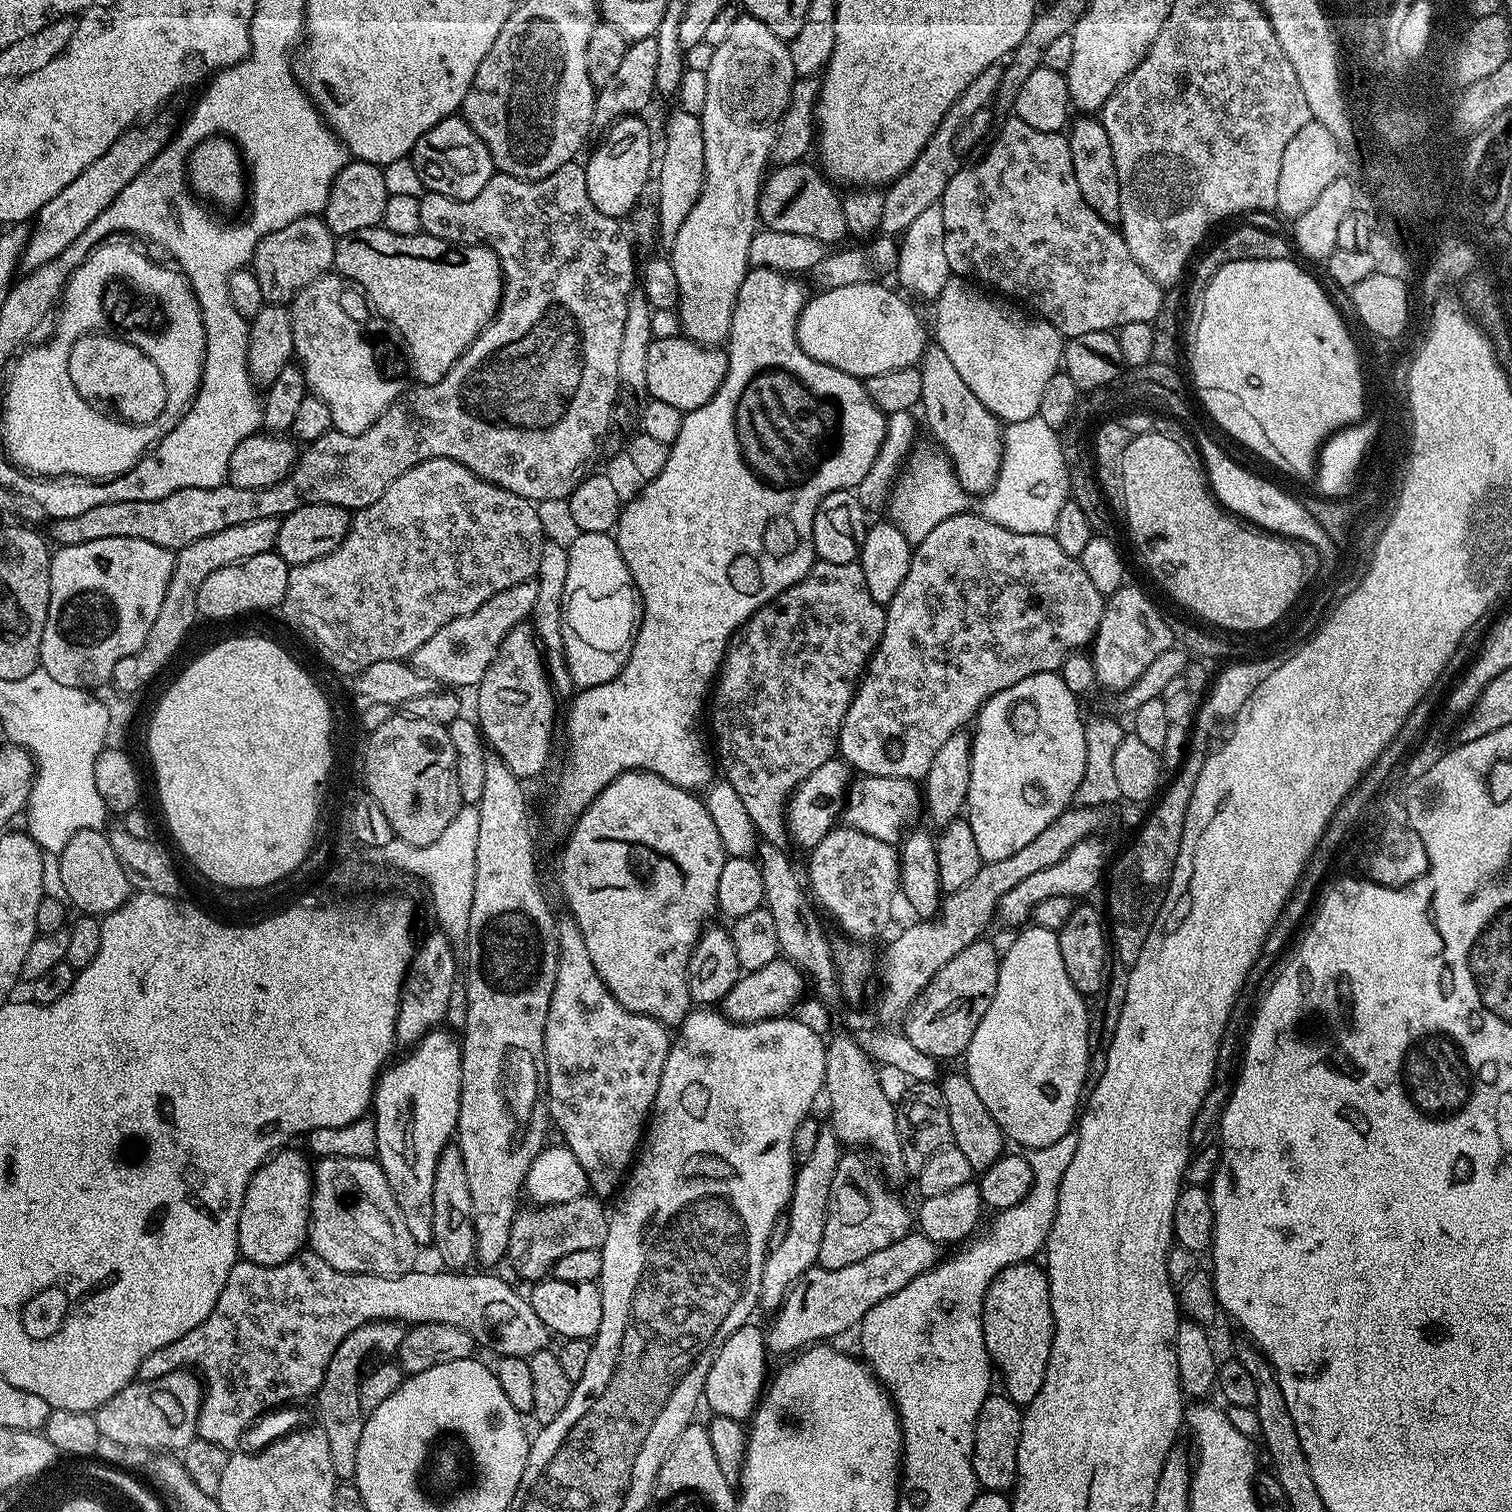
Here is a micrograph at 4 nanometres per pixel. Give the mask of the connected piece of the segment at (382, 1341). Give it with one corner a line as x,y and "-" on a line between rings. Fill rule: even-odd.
375,1320
358,1326
358,1330
350,1330
350,1334
346,1334
346,1338
338,1342
338,1350
334,1350
330,1366
326,1366
320,1389
314,1394
315,1423
326,1434
326,1443
330,1445
330,1462
334,1462
337,1481
351,1481
358,1466
358,1442
362,1442
362,1430
366,1419
362,1402
358,1402
358,1386
369,1363
367,1360
375,1352
395,1353
400,1347
405,1331
405,1325
395,1320

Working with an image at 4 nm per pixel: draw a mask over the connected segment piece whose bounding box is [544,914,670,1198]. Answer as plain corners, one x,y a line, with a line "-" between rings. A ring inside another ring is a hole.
571,914
563,915
556,916
556,945
560,948
560,957
556,967
556,981
554,982
554,990
550,998
550,1010
546,1014
546,1030
544,1031
546,1103
548,1105
551,1127
553,1129
557,1128
560,1131
560,1136
564,1139
561,1140
563,1147
569,1148
574,1154
574,1158
578,1158
582,1170
586,1170
589,1189
597,1197
605,1198
604,1196
610,1195
612,1191
615,1193
621,1187
626,1173
631,1169
638,1155
638,1149
641,1147
642,1137
652,1112
652,1104
656,1100
658,1086
662,1082
662,1070
666,1066
666,1058
668,1057
668,1049
670,1047
670,1032
665,1025
658,1023
654,1018
643,1016
642,1014
634,1014
630,1010
626,1010
614,998
614,994
610,994
610,990
602,982
598,970
594,970
594,962
590,962
590,950
586,950
586,938
582,938
582,930
578,930
578,926

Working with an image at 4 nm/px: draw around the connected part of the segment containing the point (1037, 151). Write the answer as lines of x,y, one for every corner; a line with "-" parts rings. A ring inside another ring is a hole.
1011,118
1000,128
1000,133
996,137
991,137
992,145
988,148
988,153
977,162
973,168
961,167
960,171
950,178
946,190
942,194
939,204
942,206
942,222
946,222
946,262
949,273
956,278
967,278
972,282
979,282
989,289
997,288
1001,292
999,295
1004,298
1011,298
1021,305
1027,306
1039,319
1050,322
1054,330
1058,330
1060,335
1071,338
1078,334
1094,334
1095,332
1112,332
1130,322
1146,322
1152,324
1156,315
1160,312
1160,307
1164,305
1165,289
1138,262
1134,262
1134,254
1130,254
1130,246
1126,246
1123,232
1117,230
1113,225
1106,223
1090,206
1086,206
1086,198
1082,198
1082,190
1078,190
1078,182
1074,178
1074,162
1070,162
1070,146
1067,135
1060,132
1043,132
1034,130
1034,126
1026,126
1019,118

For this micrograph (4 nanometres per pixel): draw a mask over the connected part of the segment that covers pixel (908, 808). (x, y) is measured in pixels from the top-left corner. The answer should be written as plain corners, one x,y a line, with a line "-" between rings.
864,776
860,789
849,791
842,808
842,820
849,828
870,834
882,842
896,846
903,841
912,824
922,816
922,788
917,781
889,776

